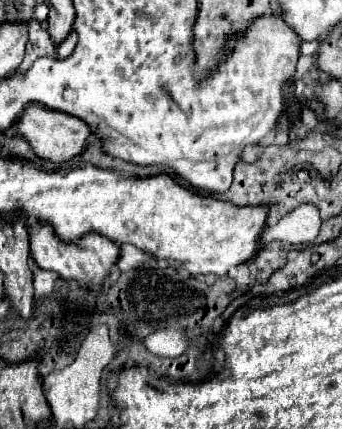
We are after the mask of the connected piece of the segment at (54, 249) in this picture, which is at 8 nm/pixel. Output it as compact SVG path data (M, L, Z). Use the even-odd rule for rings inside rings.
M31 224L29 228L29 246L31 246L31 256L35 258L37 266L43 270L53 270L57 272L61 278L65 280L77 280L77 282L93 282L93 284L103 284L105 278L109 276L111 268L117 262L117 250L119 246L115 242L109 242L109 238L101 236L101 234L85 234L83 238L75 240L75 242L61 242L57 238L57 234L53 232L53 228L49 224Z

